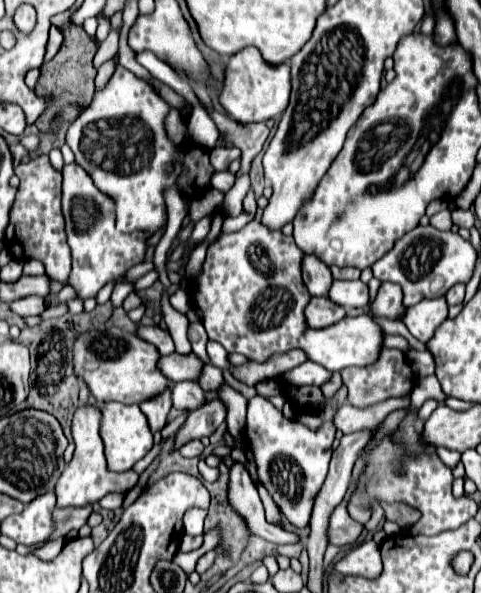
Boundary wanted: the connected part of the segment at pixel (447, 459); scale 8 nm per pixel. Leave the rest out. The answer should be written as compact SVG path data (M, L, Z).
M437 448L437 454L439 454L439 458L449 466L449 468L453 468L459 460L461 460L461 454L459 452L451 452L451 450L447 450L447 448Z

